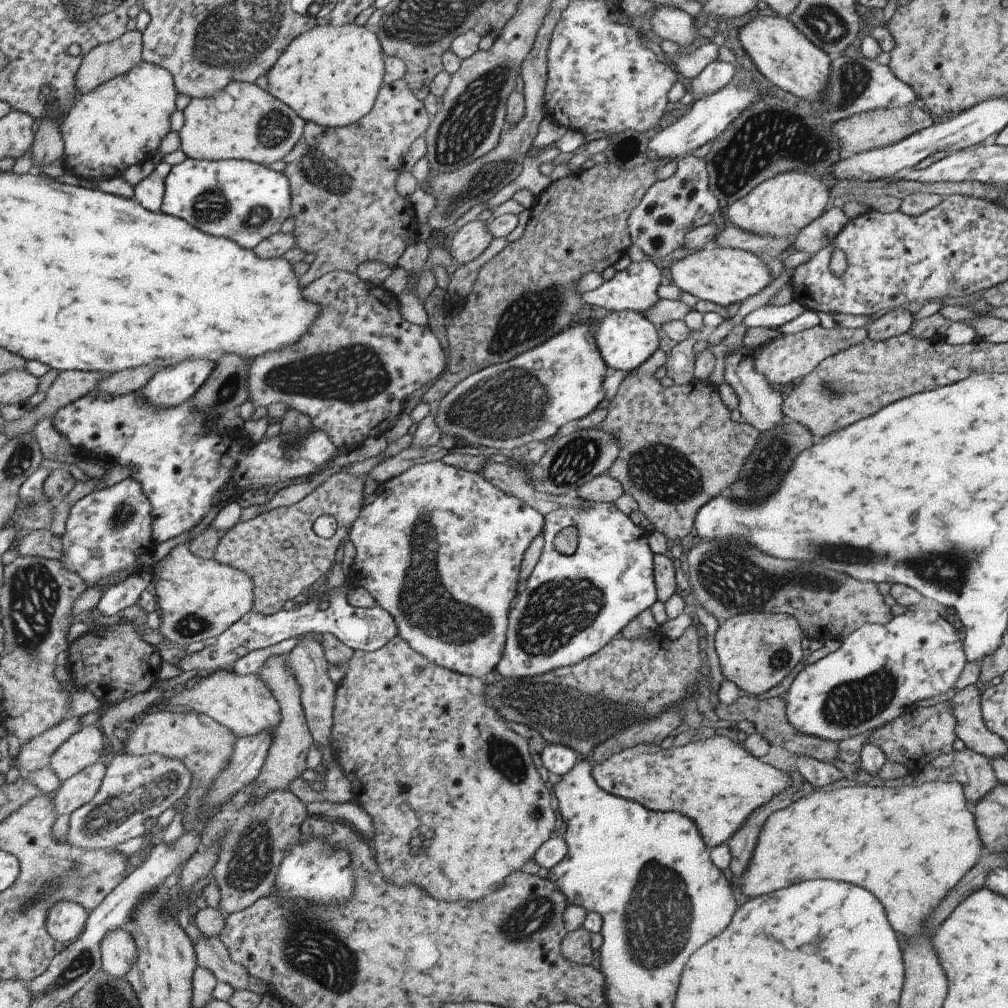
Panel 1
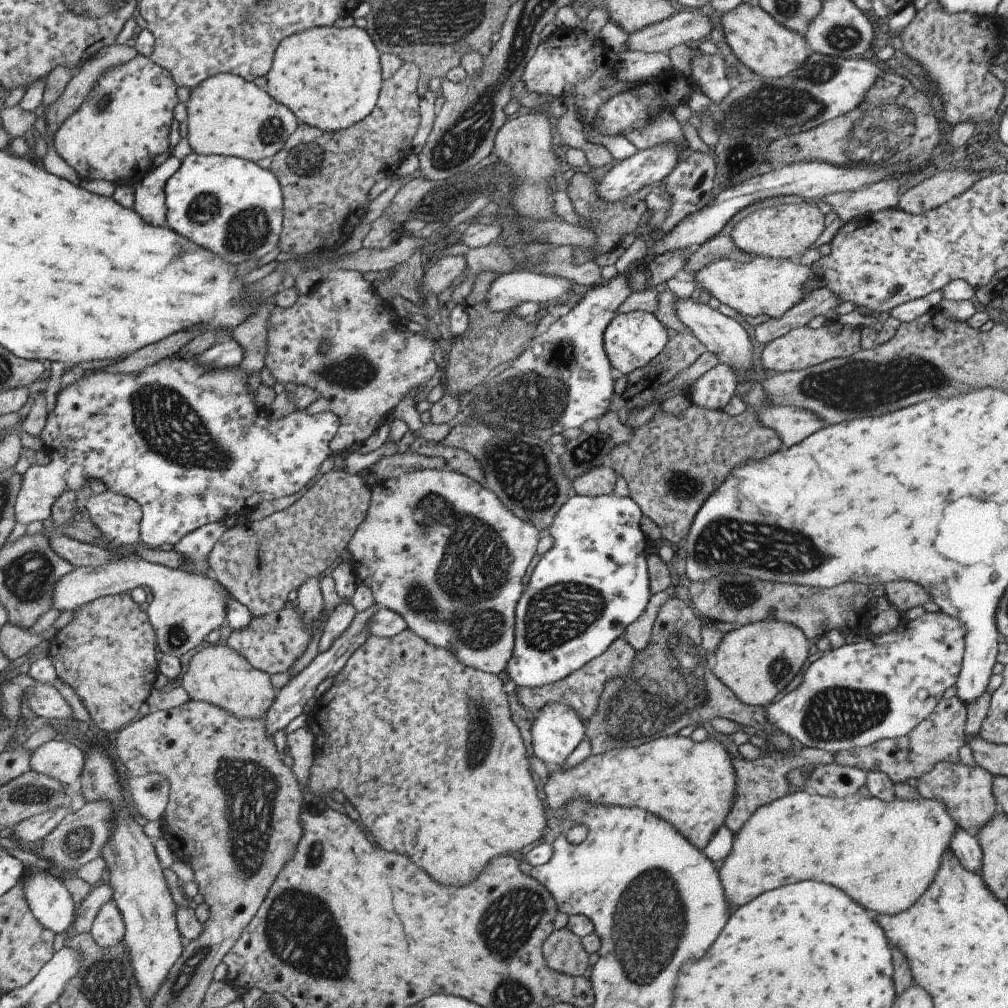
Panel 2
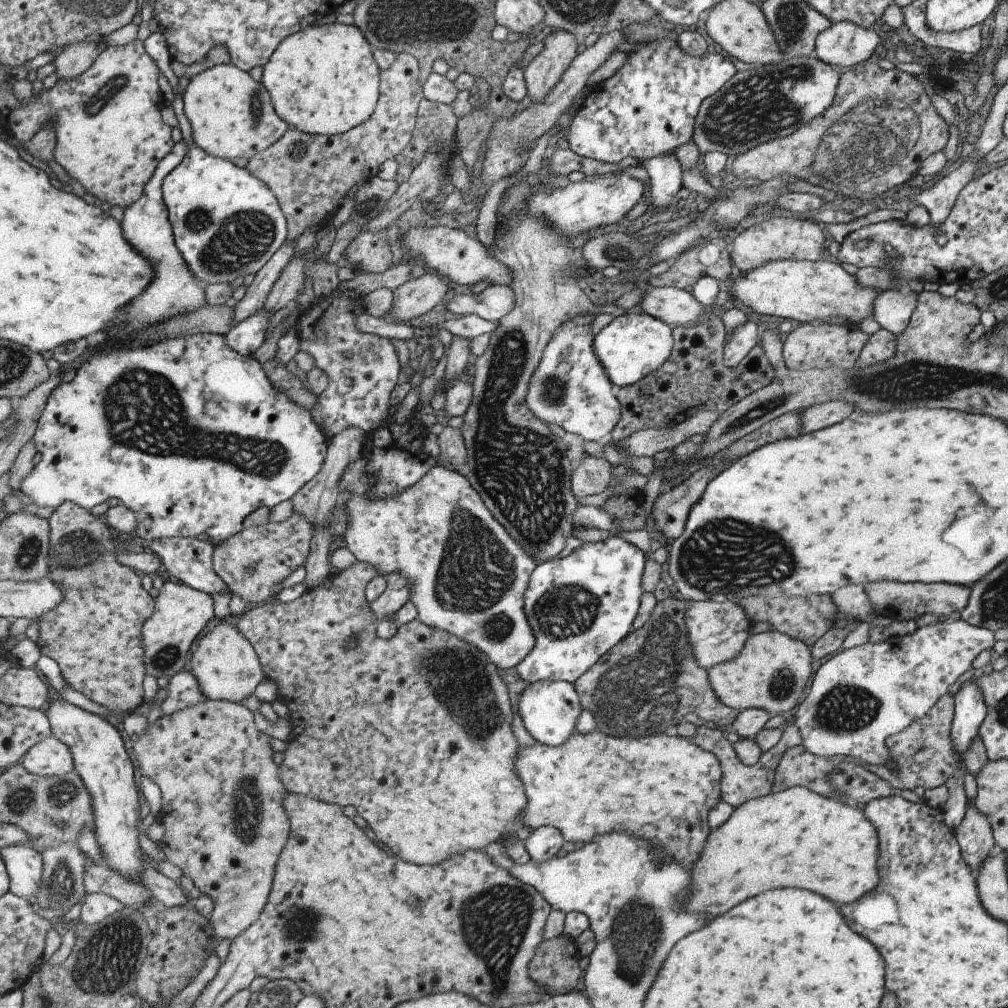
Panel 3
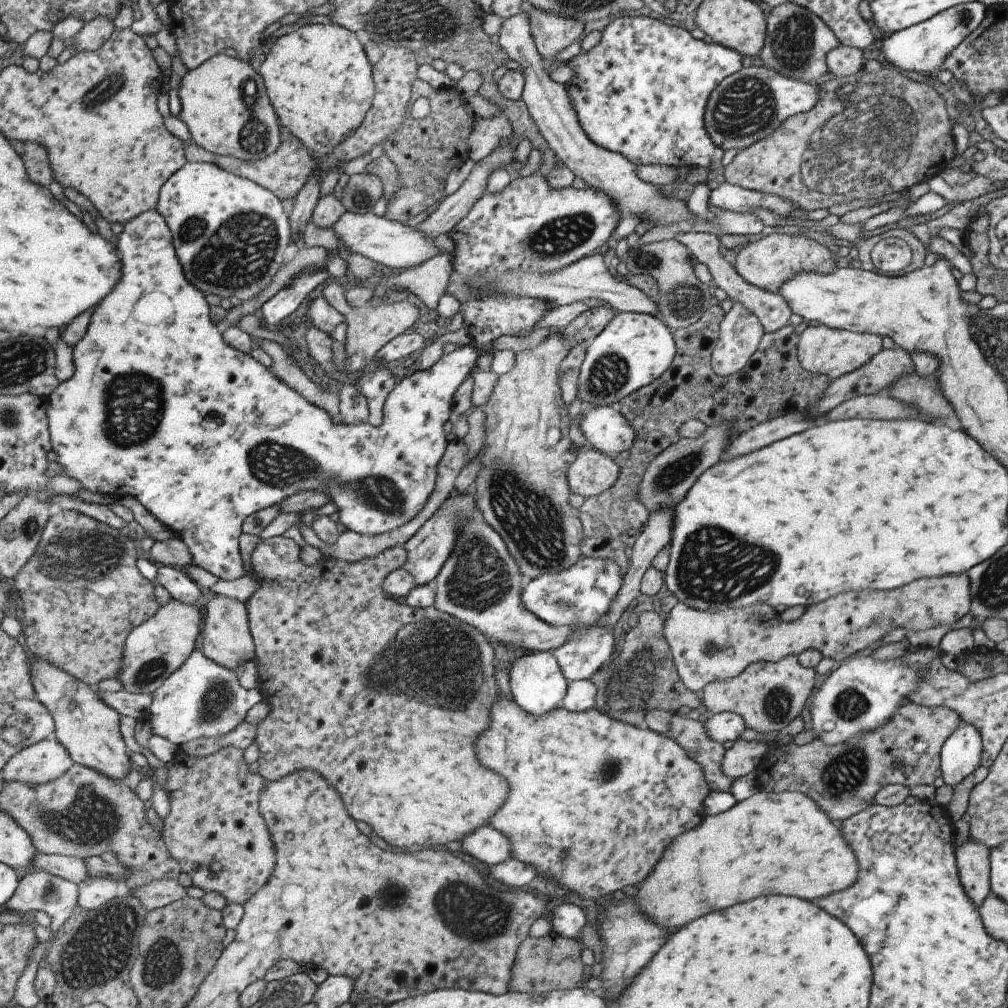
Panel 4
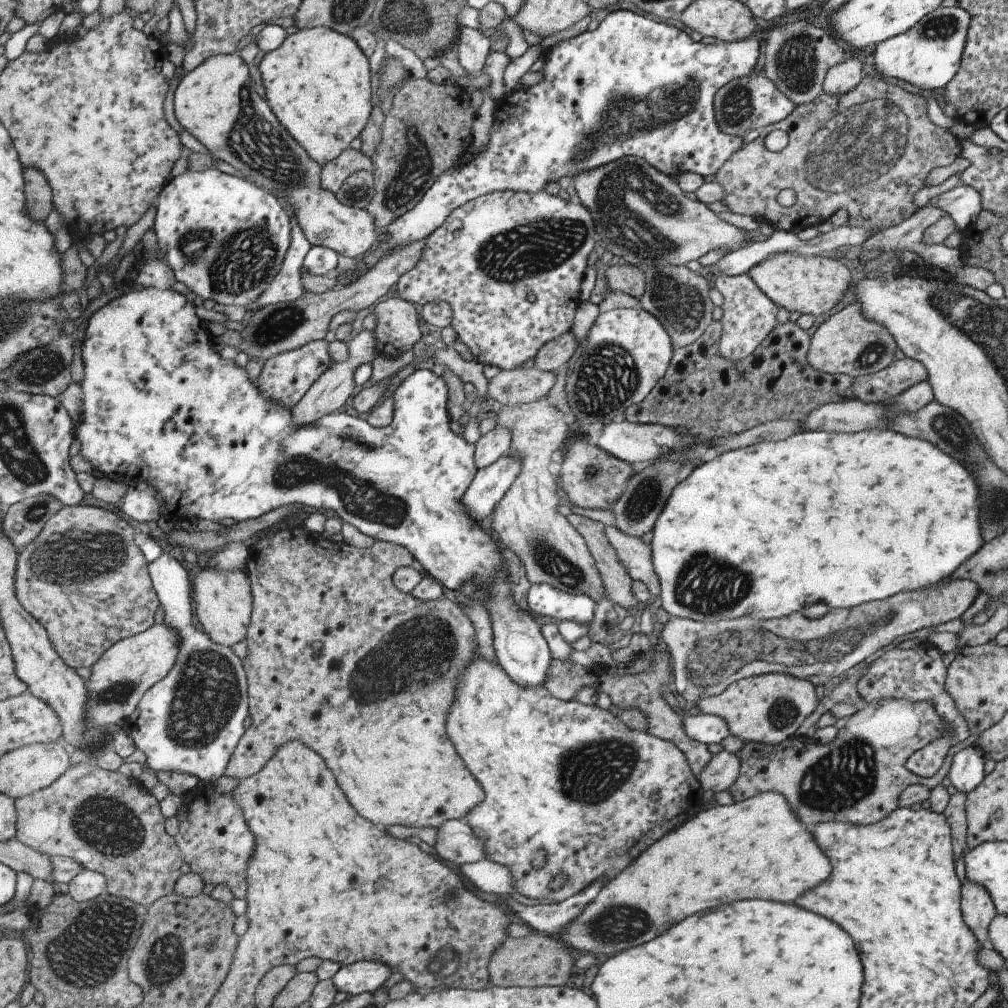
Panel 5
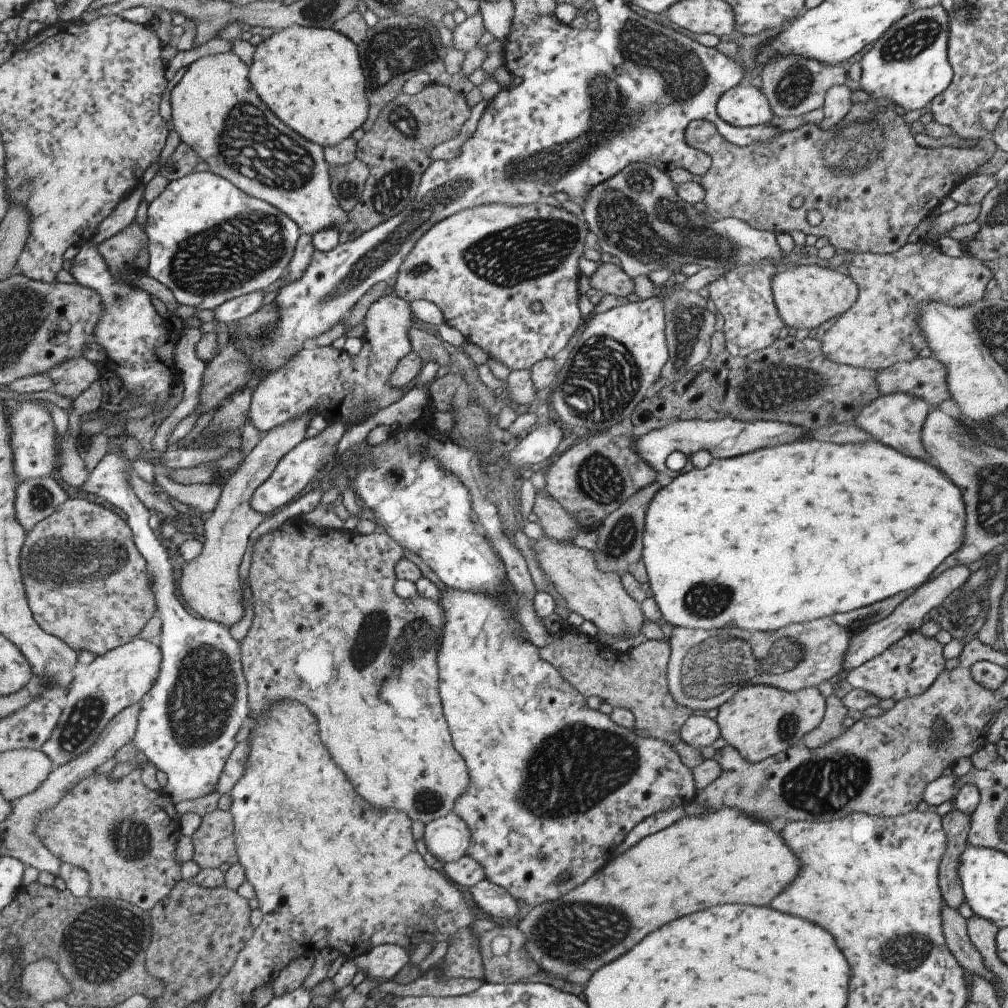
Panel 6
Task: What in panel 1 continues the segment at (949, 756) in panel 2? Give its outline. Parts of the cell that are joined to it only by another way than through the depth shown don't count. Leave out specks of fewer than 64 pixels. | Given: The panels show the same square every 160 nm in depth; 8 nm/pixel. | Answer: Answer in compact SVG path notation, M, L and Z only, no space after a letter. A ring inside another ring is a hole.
M949 701L937 702L933 706L915 707L906 710L894 722L871 732L864 743L874 744L881 750L884 758L893 764L904 766L911 775L917 774L938 755L949 753L956 739L954 734L955 720L952 716L952 705Z

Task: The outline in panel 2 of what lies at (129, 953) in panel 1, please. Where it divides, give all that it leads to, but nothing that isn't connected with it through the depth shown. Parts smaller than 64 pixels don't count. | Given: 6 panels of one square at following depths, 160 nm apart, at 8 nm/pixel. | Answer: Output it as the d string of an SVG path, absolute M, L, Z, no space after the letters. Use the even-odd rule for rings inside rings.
M113 899L100 908L90 933L101 948L113 948L123 942L126 926L123 914Z

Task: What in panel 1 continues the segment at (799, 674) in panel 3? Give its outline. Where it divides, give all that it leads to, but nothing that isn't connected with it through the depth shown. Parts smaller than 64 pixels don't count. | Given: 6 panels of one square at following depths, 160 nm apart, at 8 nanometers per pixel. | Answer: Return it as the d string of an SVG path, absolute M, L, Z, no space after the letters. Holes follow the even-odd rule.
M755 612L731 616L719 625L713 642L721 675L745 694L762 694L779 684L802 660L802 636L797 620L788 615Z

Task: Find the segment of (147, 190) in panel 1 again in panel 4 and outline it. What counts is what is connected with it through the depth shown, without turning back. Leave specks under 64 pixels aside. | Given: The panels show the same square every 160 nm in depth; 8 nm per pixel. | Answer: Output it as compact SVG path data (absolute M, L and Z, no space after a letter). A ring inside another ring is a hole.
M158 209L143 212L141 216L133 218L131 222L124 225L117 239L118 248L123 254L121 258L125 260L125 276L121 284L113 288L105 304L100 304L95 309L84 337L76 344L74 348L75 376L71 380L61 382L48 397L49 432L53 452L57 454L56 462L59 462L62 467L61 476L73 478L79 482L81 488L97 492L97 494L105 494L114 498L129 495L137 499L155 520L184 540L192 552L193 564L223 581L237 580L245 574L245 564L243 564L241 544L239 544L239 536L243 534L241 530L243 522L251 514L282 504L299 492L326 490L325 494L331 494L332 501L338 507L337 516L342 528L365 535L384 535L387 532L393 532L399 526L405 526L407 522L411 522L425 508L427 500L431 498L437 486L441 460L444 459L445 452L448 452L449 438L445 432L445 424L450 422L455 392L469 376L472 376L471 371L480 358L475 346L471 346L470 343L461 346L441 358L432 368L415 371L411 376L405 377L389 396L384 409L385 419L381 426L374 426L370 423L349 426L343 421L341 424L335 424L327 410L308 402L299 392L276 377L267 366L257 362L249 353L233 348L225 340L224 330L218 324L211 322L211 306L205 300L205 294L185 276L184 265L181 264L174 244L172 229L169 228L168 221Z

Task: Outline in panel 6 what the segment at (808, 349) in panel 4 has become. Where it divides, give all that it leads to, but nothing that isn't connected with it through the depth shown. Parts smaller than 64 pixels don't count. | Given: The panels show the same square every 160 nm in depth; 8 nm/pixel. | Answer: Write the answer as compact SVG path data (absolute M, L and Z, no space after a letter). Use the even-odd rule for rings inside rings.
M919 238L915 242L906 242L892 253L855 253L848 266L849 276L858 288L856 301L825 332L820 349L834 363L852 367L870 368L880 371L892 364L917 359L917 352L927 346L922 334L914 327L914 317L918 309L929 302L940 301L950 307L964 307L983 298L986 286L992 279L984 261L971 255L949 257L939 250L935 241Z

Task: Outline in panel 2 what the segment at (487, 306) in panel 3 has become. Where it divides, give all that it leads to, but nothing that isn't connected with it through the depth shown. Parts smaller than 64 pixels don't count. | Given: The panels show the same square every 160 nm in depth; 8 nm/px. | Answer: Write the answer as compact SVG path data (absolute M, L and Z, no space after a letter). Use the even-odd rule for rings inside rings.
M510 272L499 275L489 286L489 310L500 312L524 302L546 303L565 301L576 288L571 280L559 276L545 276L532 272Z

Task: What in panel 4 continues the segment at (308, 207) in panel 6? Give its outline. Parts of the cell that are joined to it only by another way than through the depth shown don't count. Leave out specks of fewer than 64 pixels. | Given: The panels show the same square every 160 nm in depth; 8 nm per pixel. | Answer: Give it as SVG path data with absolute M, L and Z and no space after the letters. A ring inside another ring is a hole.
M223 53L213 56L200 68L188 72L181 82L179 96L182 102L181 120L187 125L193 142L215 155L239 158L244 162L259 161L281 147L280 117L270 100L264 78L255 72L250 62ZM345 212L337 224L332 226L334 234L343 242L345 249L351 253L363 254L371 258L375 263L379 263L386 270L405 269L411 270L417 267L415 265L426 263L427 261L439 256L440 250L436 247L434 239L425 236L415 226L404 226L401 222L387 219L386 216L377 216L373 212L365 214L353 214Z

